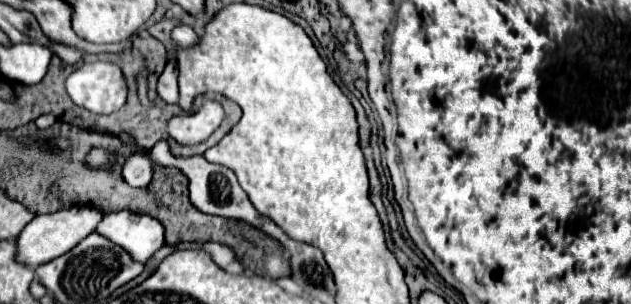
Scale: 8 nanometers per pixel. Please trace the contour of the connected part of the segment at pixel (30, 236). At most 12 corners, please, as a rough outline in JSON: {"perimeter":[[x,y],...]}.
{"perimeter":[[69,207],[35,215],[17,259],[39,267],[95,231],[103,213]]}

